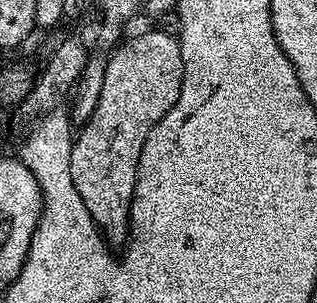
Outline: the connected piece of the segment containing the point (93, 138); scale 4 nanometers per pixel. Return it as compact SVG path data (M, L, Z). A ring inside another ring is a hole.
M146 31L143 35L123 38L113 48L110 60L102 71L102 84L98 87L98 100L94 103L94 112L86 119L82 128L77 128L72 139L72 185L76 185L76 193L80 193L80 201L88 209L94 226L110 245L127 242L130 234L130 206L134 200L134 190L138 180L140 153L144 149L144 141L148 133L176 105L176 97L180 97L180 85L184 77L184 61L180 53L180 45L173 34L166 31Z

